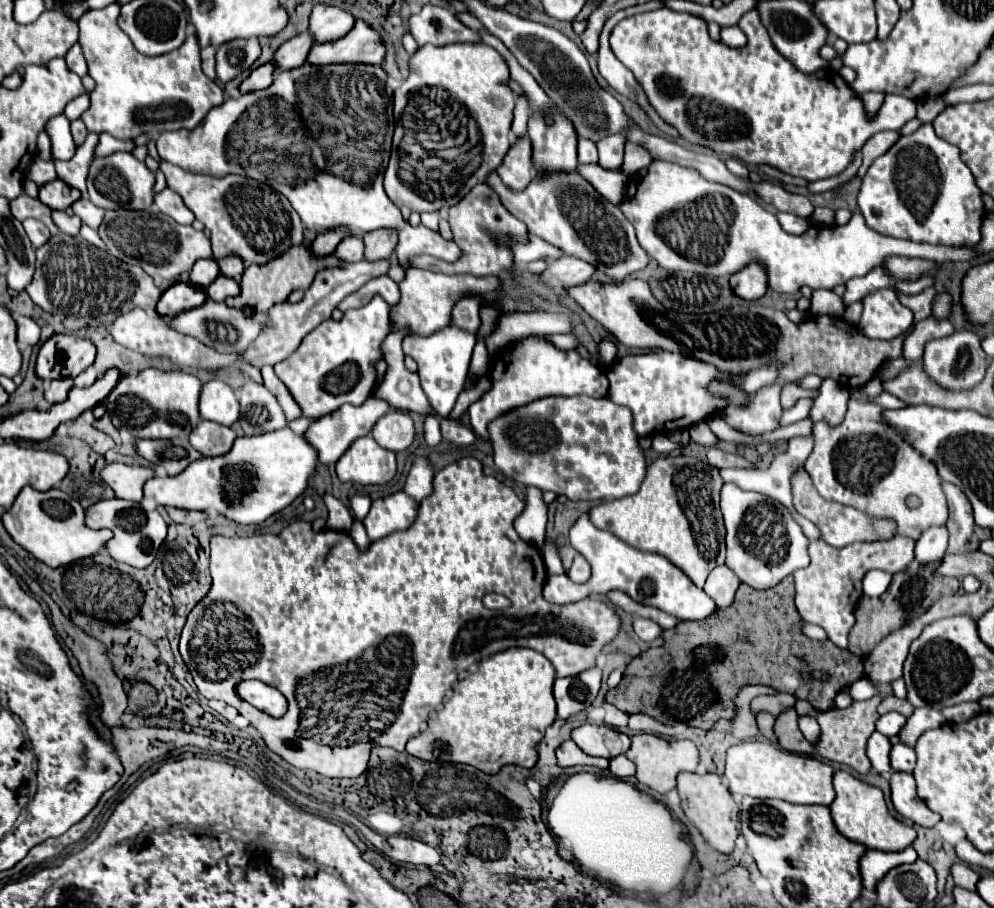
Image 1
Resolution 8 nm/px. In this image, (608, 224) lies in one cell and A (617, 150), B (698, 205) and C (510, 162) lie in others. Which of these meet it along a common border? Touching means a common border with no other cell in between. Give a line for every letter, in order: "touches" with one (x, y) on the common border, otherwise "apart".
A: apart
B: touches (634, 232)
C: touches (508, 187)

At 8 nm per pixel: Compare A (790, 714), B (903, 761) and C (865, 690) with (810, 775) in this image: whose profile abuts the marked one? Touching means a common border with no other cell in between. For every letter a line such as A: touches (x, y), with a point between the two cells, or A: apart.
A: touches (797, 752)
B: apart
C: apart

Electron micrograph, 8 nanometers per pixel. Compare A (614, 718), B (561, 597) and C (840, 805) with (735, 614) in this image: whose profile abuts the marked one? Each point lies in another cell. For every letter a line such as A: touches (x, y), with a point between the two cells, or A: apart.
A: touches (617, 707)
B: touches (698, 619)
C: apart

